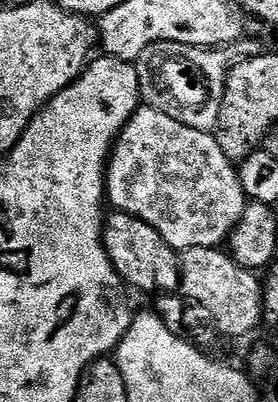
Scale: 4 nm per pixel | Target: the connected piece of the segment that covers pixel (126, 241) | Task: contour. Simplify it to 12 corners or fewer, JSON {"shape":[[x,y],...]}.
{"shape":[[118,212],[103,247],[132,291],[180,289],[180,255],[157,228]]}

